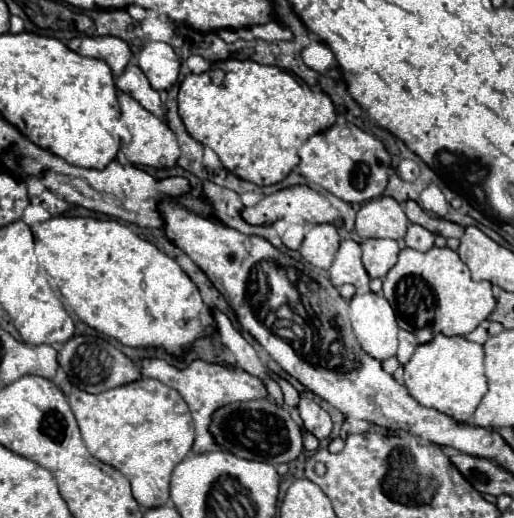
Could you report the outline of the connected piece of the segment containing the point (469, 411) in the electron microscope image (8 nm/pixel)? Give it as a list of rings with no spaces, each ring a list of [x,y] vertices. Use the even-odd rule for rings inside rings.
[[[439,333],[433,341],[419,345],[405,365],[405,387],[421,405],[467,423],[489,389],[483,369],[483,347],[465,337],[447,337]]]

